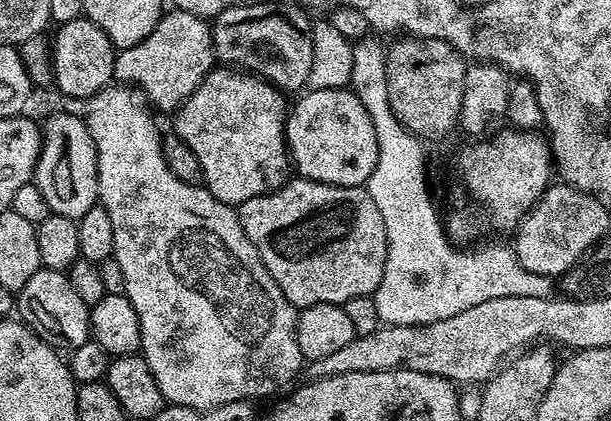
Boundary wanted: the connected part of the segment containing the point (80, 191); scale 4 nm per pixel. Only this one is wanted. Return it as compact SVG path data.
M61 110L50 116L40 127L41 151L35 173L39 192L47 200L50 211L74 220L83 216L92 206L98 205L97 153L84 117L80 113L68 114Z

